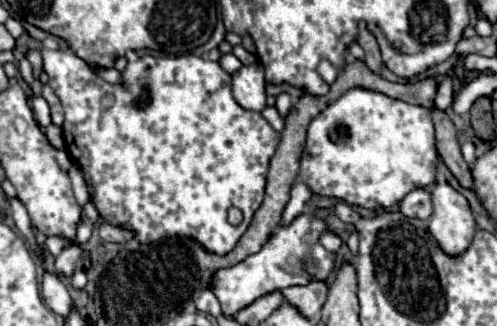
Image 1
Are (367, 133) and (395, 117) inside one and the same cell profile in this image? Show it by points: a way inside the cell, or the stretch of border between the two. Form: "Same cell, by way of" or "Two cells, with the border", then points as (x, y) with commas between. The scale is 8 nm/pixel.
Same cell, by way of (380, 124)

